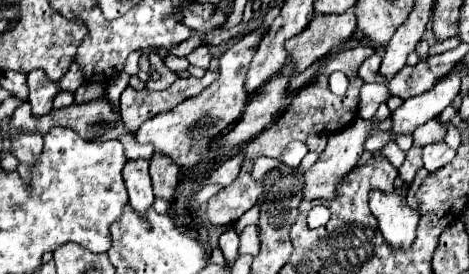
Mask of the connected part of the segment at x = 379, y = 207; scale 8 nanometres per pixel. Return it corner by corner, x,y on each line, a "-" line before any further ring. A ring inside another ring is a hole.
408,185
394,189
392,193
372,191
370,193
370,211
380,223
380,231
390,245
408,247
416,237
416,227
420,213
412,209
406,201

